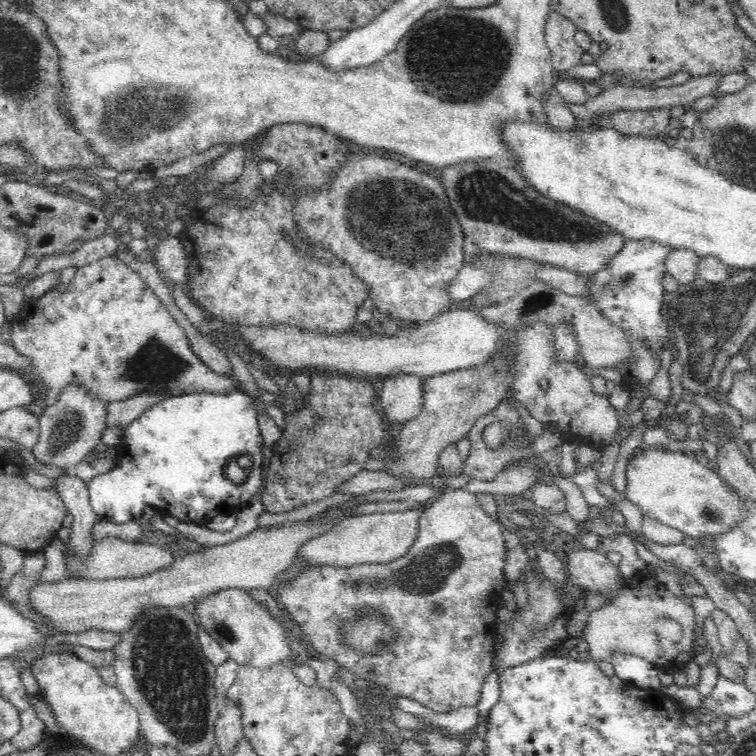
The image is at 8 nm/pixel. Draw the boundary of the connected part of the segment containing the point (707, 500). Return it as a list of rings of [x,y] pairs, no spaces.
[[[641,449],[637,456],[632,458],[627,467],[627,499],[634,503],[643,515],[660,521],[660,523],[676,528],[688,538],[718,538],[728,533],[743,522],[747,516],[747,508],[743,506],[744,497],[735,492],[719,474],[713,472],[706,466],[704,460],[697,455],[685,453],[674,453],[658,449]]]

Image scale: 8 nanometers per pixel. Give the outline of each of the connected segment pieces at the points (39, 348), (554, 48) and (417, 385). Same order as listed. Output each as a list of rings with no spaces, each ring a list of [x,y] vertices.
[[[108,256],[92,262],[83,267],[78,267],[75,277],[68,283],[59,283],[54,288],[45,292],[41,297],[35,299],[25,300],[21,311],[9,320],[11,326],[11,339],[14,348],[26,358],[30,359],[31,371],[29,372],[34,380],[34,385],[43,390],[39,393],[39,396],[43,397],[46,406],[52,406],[58,402],[58,396],[64,388],[68,388],[70,384],[79,384],[85,388],[85,392],[93,398],[97,398],[102,402],[120,402],[120,400],[126,400],[126,398],[132,398],[138,394],[144,392],[153,392],[154,394],[163,394],[164,396],[182,396],[184,394],[196,393],[196,392],[216,392],[218,394],[226,394],[226,392],[239,390],[238,382],[230,377],[219,375],[215,373],[210,367],[206,366],[202,360],[198,358],[198,355],[194,351],[190,350],[190,341],[186,337],[186,331],[180,327],[178,321],[174,319],[172,313],[168,311],[167,305],[164,305],[162,301],[152,292],[152,289],[146,286],[146,282],[138,272],[134,271],[132,267],[124,263],[122,258],[117,256]]]
[[[551,10],[546,20],[545,40],[550,49],[552,68],[557,76],[566,76],[566,72],[580,63],[584,49],[574,39],[576,26],[570,18],[558,15]]]
[[[406,373],[386,378],[376,405],[382,409],[387,424],[399,428],[422,412],[423,380],[421,376]]]

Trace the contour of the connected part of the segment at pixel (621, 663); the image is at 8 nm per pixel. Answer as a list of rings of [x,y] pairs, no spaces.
[[[614,652],[609,661],[614,665],[615,675],[625,683],[660,691],[662,684],[658,676],[659,666],[654,663],[622,652]]]

